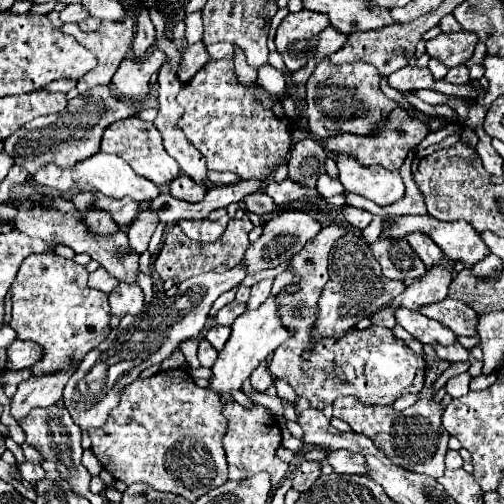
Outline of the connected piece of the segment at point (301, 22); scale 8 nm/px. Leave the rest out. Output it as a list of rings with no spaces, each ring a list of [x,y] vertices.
[[[302,9],[288,13],[276,31],[276,51],[282,55],[284,65],[290,73],[302,69],[312,57],[318,45],[318,35],[328,27],[326,15]]]

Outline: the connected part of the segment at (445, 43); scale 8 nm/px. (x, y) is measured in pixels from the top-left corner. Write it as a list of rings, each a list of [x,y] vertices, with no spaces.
[[[468,31],[440,33],[438,37],[426,41],[426,53],[440,59],[446,67],[458,67],[472,57],[476,41],[478,37]]]

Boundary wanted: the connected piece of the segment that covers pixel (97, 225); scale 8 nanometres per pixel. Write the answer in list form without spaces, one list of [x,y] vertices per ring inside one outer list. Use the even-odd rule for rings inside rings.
[[[90,209],[86,213],[86,225],[90,227],[90,231],[94,231],[94,235],[112,235],[118,231],[114,219],[110,219],[106,211],[98,211],[98,209]]]

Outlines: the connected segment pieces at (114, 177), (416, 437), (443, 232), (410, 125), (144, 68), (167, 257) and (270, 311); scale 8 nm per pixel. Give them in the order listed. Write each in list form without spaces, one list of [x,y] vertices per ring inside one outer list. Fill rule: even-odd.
[[[98,151],[90,159],[84,159],[82,163],[78,163],[74,167],[68,167],[68,169],[62,169],[62,167],[56,167],[56,165],[50,163],[50,165],[38,169],[36,175],[32,177],[32,181],[40,183],[40,185],[46,185],[46,187],[52,187],[52,189],[58,189],[60,193],[100,191],[100,193],[104,193],[108,197],[114,197],[114,199],[122,199],[122,197],[128,195],[138,203],[150,201],[150,199],[160,195],[158,185],[154,185],[152,181],[136,175],[118,155],[110,155],[110,153],[102,153],[102,151]]]
[[[426,353],[422,357],[426,363],[426,383],[424,383],[424,389],[418,393],[418,401],[412,407],[408,407],[404,411],[394,411],[388,405],[364,405],[356,397],[348,395],[348,397],[338,397],[334,401],[334,417],[346,421],[354,433],[374,439],[374,445],[380,451],[384,451],[392,463],[396,463],[408,471],[416,471],[416,473],[430,475],[434,479],[440,479],[444,475],[444,455],[448,451],[450,435],[442,427],[442,411],[444,409],[438,401],[432,399],[436,395],[432,385],[450,367],[450,361],[432,359]]]
[[[408,215],[408,217],[394,217],[392,219],[394,223],[388,227],[388,225],[384,225],[384,231],[382,231],[382,235],[380,237],[394,237],[394,239],[404,239],[408,233],[412,233],[412,231],[422,231],[422,233],[426,233],[450,259],[454,259],[454,261],[460,261],[460,263],[464,263],[464,265],[468,265],[468,267],[472,267],[474,263],[478,263],[478,261],[482,261],[488,253],[490,253],[490,249],[486,247],[486,243],[482,243],[482,237],[480,237],[480,233],[478,231],[474,231],[466,221],[454,221],[454,223],[444,223],[444,221],[438,221],[438,219],[434,219],[432,215]]]
[[[396,107],[394,117],[390,117],[388,123],[382,123],[380,129],[376,131],[376,135],[370,135],[370,137],[358,137],[358,135],[336,135],[336,137],[330,137],[324,141],[326,149],[336,155],[336,153],[346,153],[346,155],[354,155],[362,165],[370,167],[370,165],[382,165],[384,169],[390,169],[390,171],[398,171],[402,161],[406,159],[408,151],[414,149],[426,135],[428,135],[428,129],[424,125],[424,119],[426,115],[424,113],[416,113],[416,119],[412,119],[402,107]],[[400,129],[404,129],[404,133],[400,133]]]
[[[152,49],[150,57],[146,57],[144,61],[124,59],[112,79],[116,93],[132,101],[144,99],[148,93],[150,77],[162,67],[164,61],[166,61],[166,55],[162,55],[160,49]]]
[[[248,215],[244,219],[232,219],[228,223],[228,229],[224,231],[222,239],[218,239],[218,243],[194,243],[192,239],[188,239],[184,235],[184,231],[174,225],[168,233],[166,233],[166,239],[164,239],[164,245],[154,261],[154,273],[158,275],[160,281],[168,281],[172,279],[174,285],[178,285],[180,281],[184,279],[190,279],[194,275],[200,275],[200,273],[206,273],[206,271],[216,271],[216,273],[222,273],[222,271],[228,271],[230,267],[238,265],[244,257],[244,251],[246,247],[250,245],[248,241],[248,233],[252,231],[252,223],[248,219]]]
[[[270,295],[258,309],[244,311],[232,323],[232,335],[226,341],[224,349],[220,351],[218,361],[212,365],[210,389],[216,393],[230,393],[234,389],[240,389],[242,383],[250,377],[250,373],[260,365],[260,361],[270,357],[288,337],[290,337],[290,331],[280,321],[278,303],[274,295]]]

